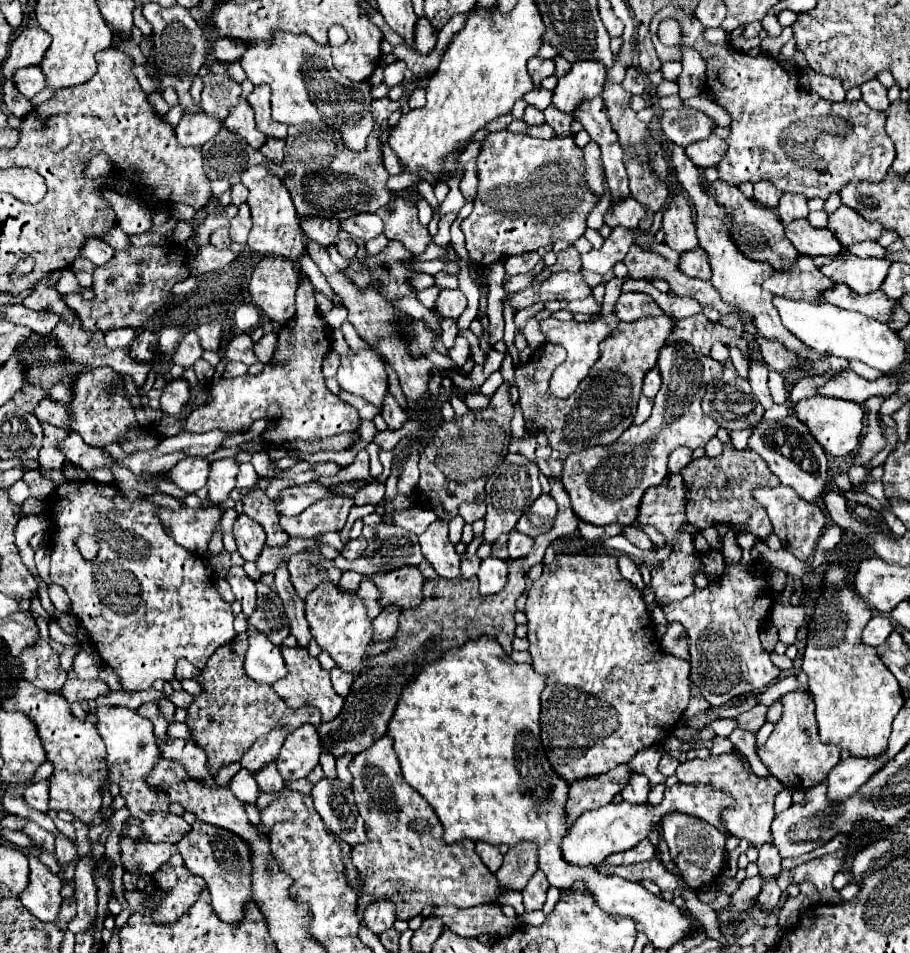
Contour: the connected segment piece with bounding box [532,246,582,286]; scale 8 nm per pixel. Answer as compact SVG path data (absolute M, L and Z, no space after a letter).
M570 246L570 248L562 250L562 252L558 252L556 264L550 266L550 268L544 268L544 272L534 280L532 286L540 286L540 282L546 278L546 274L550 274L552 270L556 270L556 272L580 272L580 266L582 266L580 254L578 254L578 250L574 246Z

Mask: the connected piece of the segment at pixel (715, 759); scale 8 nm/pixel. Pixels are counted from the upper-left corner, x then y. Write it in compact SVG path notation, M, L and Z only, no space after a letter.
M738 752L712 756L708 760L698 760L698 758L696 760L686 760L684 764L678 766L676 778L678 778L678 782L684 782L684 784L712 786L712 788L716 788L716 790L720 790L720 792L734 798L734 806L722 810L722 826L724 826L724 830L728 830L730 836L736 836L740 840L744 838L752 846L762 846L762 844L772 842L770 824L776 818L774 798L784 788L784 784L778 778L774 778L774 776L766 776L766 778L756 776L752 772L748 760L744 756L740 756Z

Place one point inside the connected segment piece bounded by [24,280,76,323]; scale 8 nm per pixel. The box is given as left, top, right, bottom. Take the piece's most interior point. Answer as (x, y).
(45, 297)

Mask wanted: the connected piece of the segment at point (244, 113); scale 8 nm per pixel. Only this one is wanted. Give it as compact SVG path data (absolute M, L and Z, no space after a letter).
M240 98L234 108L230 108L230 114L224 118L224 126L234 134L240 134L256 150L266 142L266 136L254 124L254 110L244 98Z

